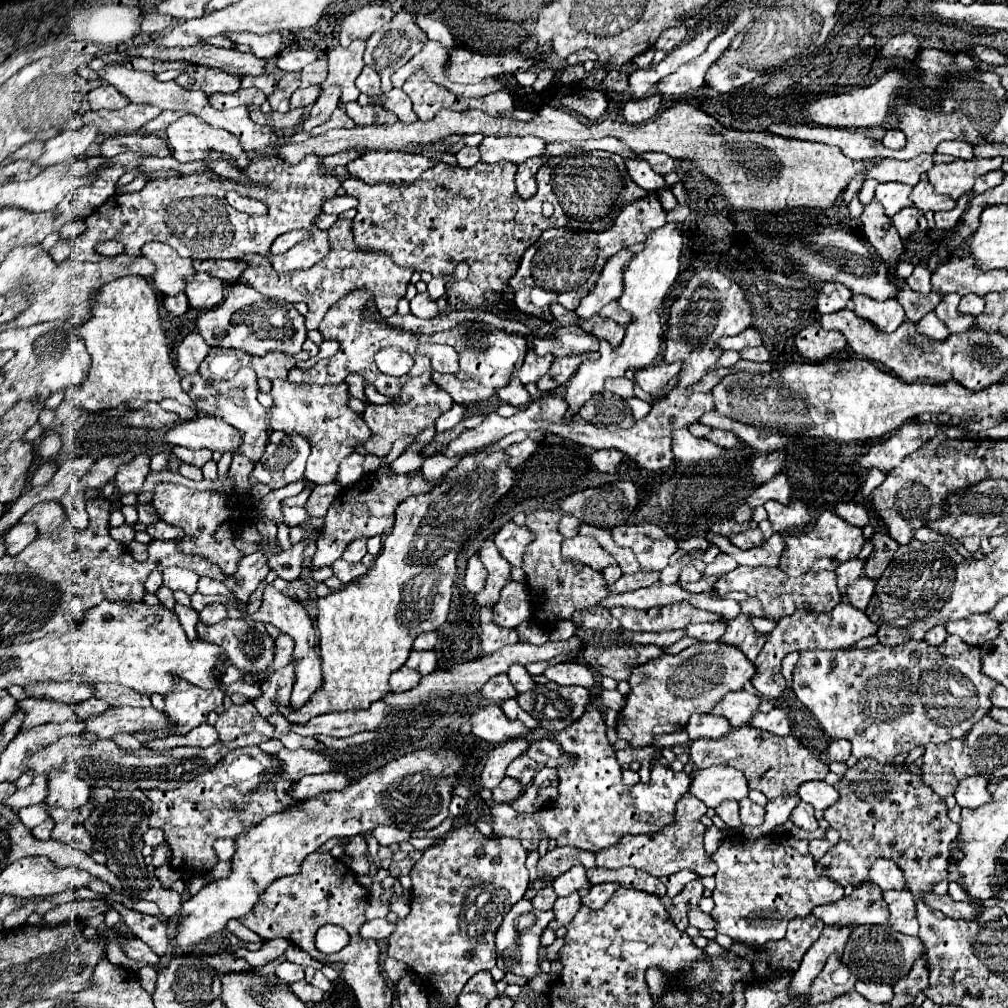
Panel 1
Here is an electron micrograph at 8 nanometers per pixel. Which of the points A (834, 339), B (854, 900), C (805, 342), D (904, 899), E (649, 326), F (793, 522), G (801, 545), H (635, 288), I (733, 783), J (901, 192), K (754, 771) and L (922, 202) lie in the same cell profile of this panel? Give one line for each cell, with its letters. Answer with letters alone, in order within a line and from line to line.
A C
B
D
E H
F
G
I
J
K
L

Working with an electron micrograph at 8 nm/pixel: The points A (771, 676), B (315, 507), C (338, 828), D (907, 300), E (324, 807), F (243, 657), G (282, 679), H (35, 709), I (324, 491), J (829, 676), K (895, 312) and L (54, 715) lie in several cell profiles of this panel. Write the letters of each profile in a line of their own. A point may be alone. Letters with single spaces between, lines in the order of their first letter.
A
B I
C E
D
F
G
H L
J
K

